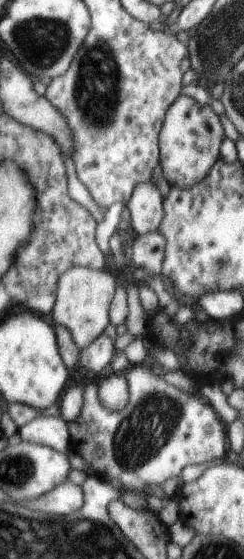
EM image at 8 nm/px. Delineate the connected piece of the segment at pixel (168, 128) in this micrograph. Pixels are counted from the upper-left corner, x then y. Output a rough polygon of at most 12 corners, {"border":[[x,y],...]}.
{"border":[[186,95],[164,123],[169,185],[188,189],[221,157],[222,123]]}

